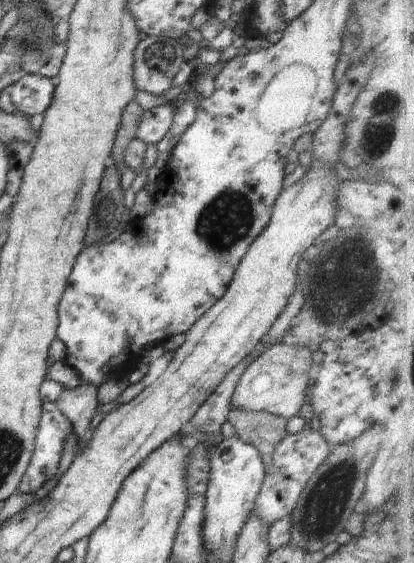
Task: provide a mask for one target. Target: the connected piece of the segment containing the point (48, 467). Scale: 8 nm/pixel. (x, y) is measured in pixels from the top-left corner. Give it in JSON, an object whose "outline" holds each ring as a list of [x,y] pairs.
{"outline":[[[44,402],[36,434],[34,451],[22,475],[18,492],[22,495],[36,493],[38,489],[54,478],[62,457],[64,440],[73,431],[73,424],[59,409],[55,402]]]}

